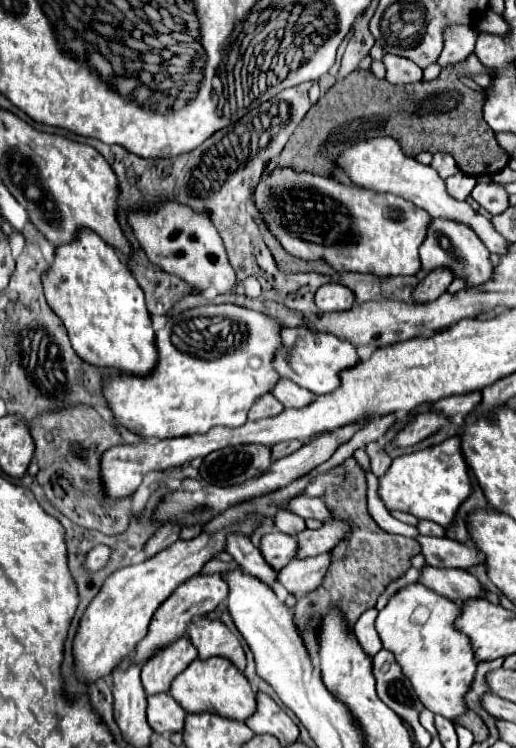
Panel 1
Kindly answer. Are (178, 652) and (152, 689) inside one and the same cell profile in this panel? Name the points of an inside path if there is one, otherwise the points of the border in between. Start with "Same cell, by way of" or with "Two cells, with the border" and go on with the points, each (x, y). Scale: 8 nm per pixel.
Same cell, by way of (166, 664)

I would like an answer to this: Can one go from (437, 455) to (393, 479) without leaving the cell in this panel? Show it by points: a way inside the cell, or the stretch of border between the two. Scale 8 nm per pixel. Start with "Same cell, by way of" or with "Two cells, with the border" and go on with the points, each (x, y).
Same cell, by way of (408, 468)

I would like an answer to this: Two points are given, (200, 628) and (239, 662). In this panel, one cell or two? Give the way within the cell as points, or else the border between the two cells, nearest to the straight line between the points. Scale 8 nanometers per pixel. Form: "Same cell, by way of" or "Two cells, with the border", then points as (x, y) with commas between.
Same cell, by way of (218, 651), (236, 658)

